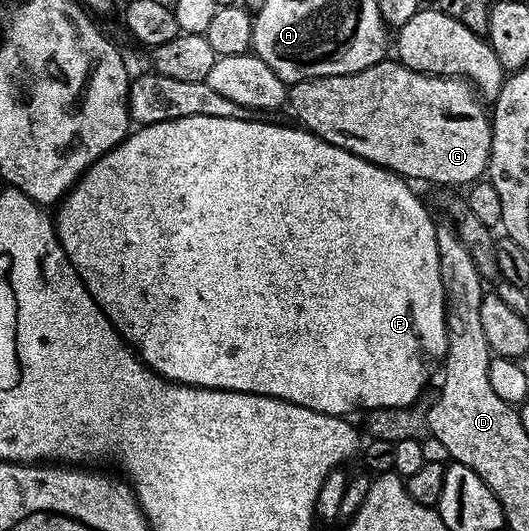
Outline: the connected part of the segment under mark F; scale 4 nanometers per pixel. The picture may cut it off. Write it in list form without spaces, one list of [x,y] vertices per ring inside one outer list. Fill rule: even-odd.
[[[191,115],[191,116],[190,116],[190,117],[184,117],[184,118],[183,118],[183,119],[171,119],[171,120],[170,120],[170,121],[168,121],[168,122],[167,122],[167,123],[155,123],[155,124],[154,124],[154,125],[142,125],[142,126],[140,126],[140,127],[137,127],[137,128],[134,128],[134,129],[133,129],[133,130],[132,130],[132,132],[130,132],[130,134],[129,134],[129,136],[127,136],[127,137],[124,137],[124,138],[123,138],[123,140],[122,140],[122,141],[121,141],[121,142],[120,142],[120,143],[119,143],[119,144],[118,144],[118,145],[116,145],[116,147],[115,147],[115,148],[113,148],[113,149],[112,149],[112,150],[111,150],[111,151],[107,151],[107,152],[106,152],[106,153],[104,153],[104,154],[103,154],[103,156],[102,156],[102,157],[101,157],[101,158],[99,158],[99,160],[98,160],[98,161],[96,161],[96,163],[94,163],[94,164],[93,164],[93,166],[91,166],[91,167],[90,167],[90,169],[88,169],[88,170],[87,170],[87,172],[86,172],[86,173],[84,173],[84,175],[82,175],[82,177],[81,177],[81,178],[80,178],[80,179],[79,179],[79,180],[77,180],[77,181],[76,181],[76,183],[75,183],[75,184],[74,184],[74,185],[73,185],[73,188],[72,188],[72,189],[70,189],[70,190],[69,190],[69,192],[68,192],[68,193],[66,193],[66,194],[65,194],[65,196],[64,196],[64,198],[63,198],[63,200],[62,200],[62,201],[61,201],[61,202],[60,202],[60,204],[58,204],[58,205],[57,205],[57,206],[56,206],[56,209],[55,209],[55,228],[56,228],[56,231],[57,231],[57,238],[58,238],[58,239],[59,239],[59,243],[60,243],[60,244],[61,244],[61,246],[62,246],[62,247],[63,247],[63,251],[64,251],[64,252],[65,252],[65,254],[66,254],[66,255],[67,255],[67,259],[68,259],[68,260],[69,260],[69,261],[70,261],[70,263],[72,263],[72,264],[73,264],[73,266],[74,266],[74,267],[75,267],[75,271],[76,271],[76,272],[77,272],[77,274],[78,274],[78,275],[80,275],[80,277],[81,277],[81,281],[82,281],[82,283],[84,283],[84,285],[85,285],[85,289],[86,289],[86,291],[88,291],[88,292],[89,292],[89,293],[90,293],[90,295],[92,295],[92,296],[93,296],[93,298],[94,298],[94,299],[95,299],[95,303],[96,303],[96,304],[97,304],[97,305],[98,305],[98,306],[99,306],[99,308],[100,308],[100,309],[101,309],[101,310],[102,310],[102,311],[104,311],[104,313],[105,313],[105,314],[107,314],[107,316],[109,316],[109,321],[110,321],[110,323],[111,323],[111,324],[112,324],[112,325],[114,325],[114,326],[115,326],[115,328],[116,328],[116,329],[117,329],[117,332],[118,332],[118,333],[120,333],[120,334],[121,334],[121,336],[122,336],[122,337],[124,337],[124,338],[125,338],[125,340],[126,340],[126,342],[128,342],[128,344],[129,344],[129,345],[130,345],[130,346],[133,346],[133,347],[135,347],[135,352],[136,352],[136,354],[137,354],[137,356],[138,356],[138,357],[140,357],[140,358],[141,358],[141,360],[142,360],[142,361],[144,361],[144,362],[145,362],[145,364],[146,364],[146,365],[148,365],[148,366],[149,366],[149,368],[150,368],[150,369],[154,369],[154,370],[155,370],[155,371],[156,371],[156,372],[157,372],[157,373],[158,373],[158,375],[160,375],[160,376],[161,376],[161,377],[166,377],[166,378],[167,378],[167,380],[168,380],[168,381],[178,381],[178,383],[179,383],[179,384],[180,384],[180,385],[195,385],[195,386],[197,386],[197,388],[199,388],[199,389],[226,389],[226,390],[227,390],[227,391],[239,391],[239,392],[240,392],[240,393],[258,393],[258,394],[259,394],[259,395],[267,395],[267,396],[268,396],[268,397],[274,397],[274,398],[275,398],[275,399],[283,399],[283,400],[284,400],[284,401],[286,401],[286,402],[287,402],[287,403],[295,403],[295,404],[296,404],[296,405],[298,405],[298,406],[299,406],[299,407],[307,407],[307,408],[308,408],[308,409],[310,409],[310,410],[311,410],[311,411],[319,411],[319,412],[320,412],[320,413],[335,413],[335,414],[338,414],[338,415],[349,415],[349,412],[351,412],[351,411],[352,411],[352,409],[361,409],[361,408],[362,408],[362,409],[361,409],[361,410],[365,410],[365,411],[368,411],[368,410],[371,410],[371,409],[375,409],[375,408],[405,408],[405,407],[406,407],[406,406],[410,406],[410,405],[412,405],[412,404],[413,404],[413,403],[414,403],[414,402],[415,402],[415,401],[417,401],[417,399],[418,399],[418,398],[419,398],[419,397],[421,397],[421,395],[422,395],[422,394],[423,394],[423,393],[424,393],[424,391],[425,391],[425,390],[426,390],[426,388],[427,388],[427,386],[428,386],[428,385],[429,385],[429,384],[430,384],[430,381],[431,381],[431,380],[429,380],[429,376],[431,376],[431,375],[432,375],[432,373],[433,373],[433,368],[435,368],[435,367],[436,367],[436,365],[437,365],[437,368],[438,368],[438,366],[440,366],[440,365],[441,365],[441,364],[442,364],[442,362],[444,362],[444,360],[445,360],[445,352],[447,352],[447,351],[448,351],[448,350],[449,350],[449,348],[448,348],[448,347],[447,347],[447,327],[446,327],[446,326],[445,326],[445,292],[444,292],[444,291],[443,291],[443,287],[442,287],[442,286],[441,286],[441,276],[440,276],[440,275],[439,275],[439,251],[438,251],[438,250],[437,250],[437,225],[436,225],[436,224],[435,224],[435,220],[434,220],[434,221],[433,221],[433,217],[432,217],[432,215],[431,215],[431,214],[429,214],[429,209],[428,209],[428,207],[427,207],[427,206],[425,206],[425,205],[424,205],[424,203],[423,203],[423,202],[421,202],[421,201],[420,201],[420,199],[419,199],[419,198],[417,198],[417,197],[416,197],[416,195],[415,195],[415,194],[413,194],[413,189],[414,189],[414,186],[413,186],[413,185],[412,185],[412,184],[410,184],[410,182],[409,182],[409,181],[408,181],[408,180],[406,180],[406,178],[404,178],[404,177],[400,177],[400,175],[399,175],[399,174],[397,174],[397,173],[391,173],[391,172],[389,172],[389,170],[387,170],[387,169],[384,169],[384,168],[383,168],[383,167],[379,167],[379,166],[378,166],[378,165],[376,165],[376,164],[375,164],[375,163],[371,163],[371,162],[370,162],[370,161],[368,161],[368,160],[367,160],[367,159],[363,159],[363,158],[362,158],[362,157],[360,157],[360,156],[359,156],[359,155],[355,155],[355,154],[354,154],[354,153],[352,153],[352,152],[351,152],[351,151],[347,151],[347,150],[346,150],[346,149],[344,149],[344,148],[343,148],[343,147],[335,147],[335,146],[334,146],[334,145],[332,145],[332,144],[331,144],[331,143],[327,143],[327,142],[326,142],[326,141],[324,141],[324,139],[323,139],[323,138],[321,138],[321,137],[317,137],[317,136],[315,136],[315,134],[314,134],[314,133],[310,133],[310,132],[309,132],[309,130],[308,130],[308,129],[306,129],[306,128],[304,128],[304,127],[296,127],[296,128],[297,128],[297,129],[292,129],[292,127],[291,127],[291,126],[289,126],[289,125],[272,125],[272,123],[271,123],[271,122],[269,122],[269,121],[249,121],[249,120],[250,120],[250,119],[246,119],[246,118],[245,118],[245,117],[236,117],[236,118],[235,118],[235,119],[211,119],[211,115]]]

